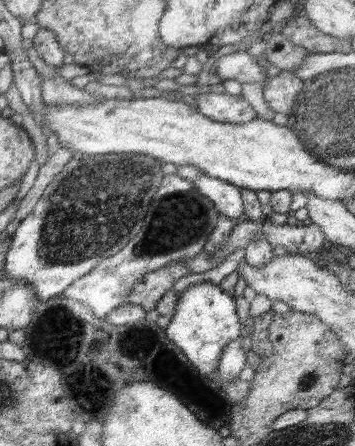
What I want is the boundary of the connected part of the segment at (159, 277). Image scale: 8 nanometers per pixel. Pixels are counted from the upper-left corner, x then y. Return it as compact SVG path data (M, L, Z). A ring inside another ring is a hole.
M172 262L168 266L160 267L134 284L126 303L140 305L147 311L154 310L174 282L188 274L189 268L184 263Z

